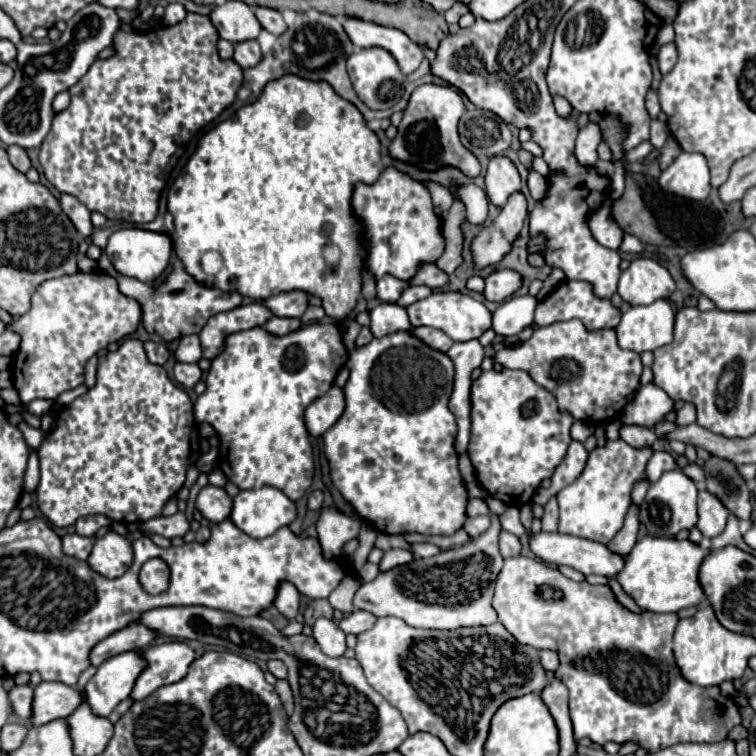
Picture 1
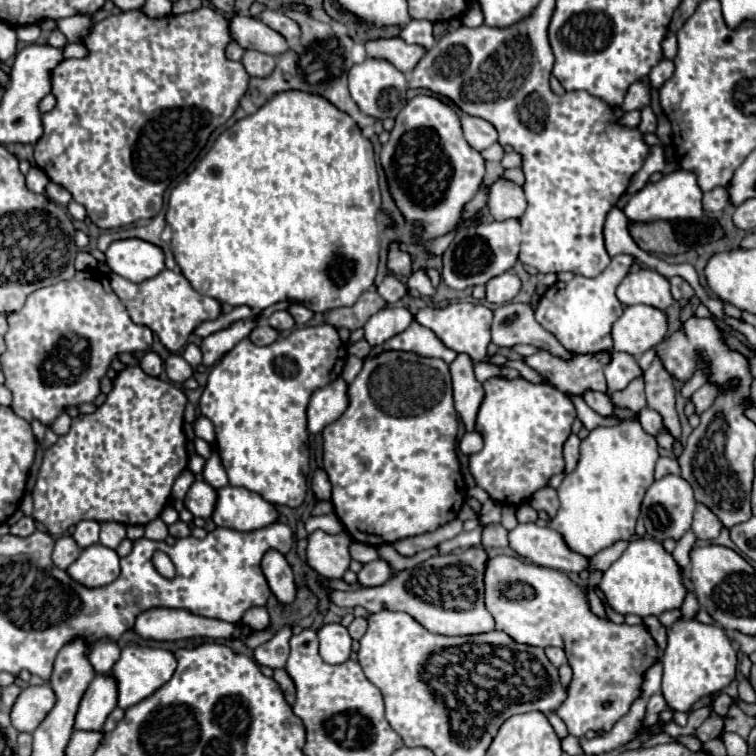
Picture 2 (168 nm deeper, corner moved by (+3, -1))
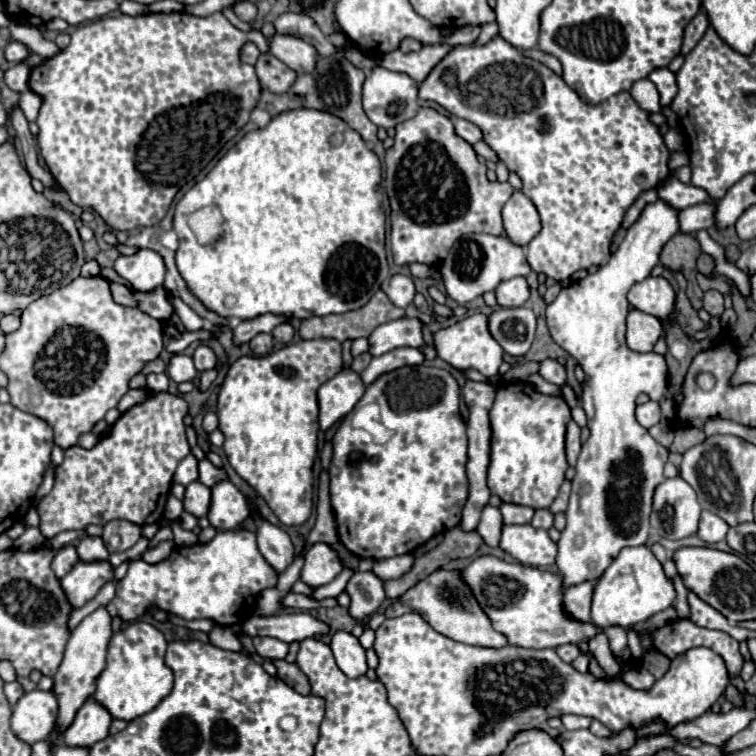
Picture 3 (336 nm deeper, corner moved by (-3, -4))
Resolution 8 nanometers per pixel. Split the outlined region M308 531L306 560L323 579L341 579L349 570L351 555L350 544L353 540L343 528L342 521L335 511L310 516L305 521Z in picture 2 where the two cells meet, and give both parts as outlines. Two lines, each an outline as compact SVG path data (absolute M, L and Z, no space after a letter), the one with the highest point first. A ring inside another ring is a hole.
M331 511L331 513L310 516L307 521L305 521L305 527L308 534L312 534L316 529L323 529L329 534L336 534L342 531L343 525L340 518L338 518L338 514L336 514L335 511Z
M346 528L340 533L329 534L323 529L316 529L307 537L306 560L315 572L323 579L341 579L349 570L351 555L350 544L353 540Z

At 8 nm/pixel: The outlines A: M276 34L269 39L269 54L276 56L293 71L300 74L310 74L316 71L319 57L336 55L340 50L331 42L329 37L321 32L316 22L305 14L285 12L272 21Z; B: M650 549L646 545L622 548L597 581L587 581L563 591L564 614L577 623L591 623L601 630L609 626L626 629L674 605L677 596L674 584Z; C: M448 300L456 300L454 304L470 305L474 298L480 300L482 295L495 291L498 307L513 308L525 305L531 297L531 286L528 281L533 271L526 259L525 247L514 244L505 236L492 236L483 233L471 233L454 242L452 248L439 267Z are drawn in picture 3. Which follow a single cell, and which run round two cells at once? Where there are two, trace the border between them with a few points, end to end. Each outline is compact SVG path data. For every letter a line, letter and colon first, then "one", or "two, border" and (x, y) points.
A: two, border (276, 33), (295, 35), (304, 39), (317, 51), (319, 56)
B: two, border (596, 581), (592, 588), (588, 611), (588, 618), (591, 622)
C: two, border (528, 278), (523, 275), (510, 277), (503, 281), (495, 290)

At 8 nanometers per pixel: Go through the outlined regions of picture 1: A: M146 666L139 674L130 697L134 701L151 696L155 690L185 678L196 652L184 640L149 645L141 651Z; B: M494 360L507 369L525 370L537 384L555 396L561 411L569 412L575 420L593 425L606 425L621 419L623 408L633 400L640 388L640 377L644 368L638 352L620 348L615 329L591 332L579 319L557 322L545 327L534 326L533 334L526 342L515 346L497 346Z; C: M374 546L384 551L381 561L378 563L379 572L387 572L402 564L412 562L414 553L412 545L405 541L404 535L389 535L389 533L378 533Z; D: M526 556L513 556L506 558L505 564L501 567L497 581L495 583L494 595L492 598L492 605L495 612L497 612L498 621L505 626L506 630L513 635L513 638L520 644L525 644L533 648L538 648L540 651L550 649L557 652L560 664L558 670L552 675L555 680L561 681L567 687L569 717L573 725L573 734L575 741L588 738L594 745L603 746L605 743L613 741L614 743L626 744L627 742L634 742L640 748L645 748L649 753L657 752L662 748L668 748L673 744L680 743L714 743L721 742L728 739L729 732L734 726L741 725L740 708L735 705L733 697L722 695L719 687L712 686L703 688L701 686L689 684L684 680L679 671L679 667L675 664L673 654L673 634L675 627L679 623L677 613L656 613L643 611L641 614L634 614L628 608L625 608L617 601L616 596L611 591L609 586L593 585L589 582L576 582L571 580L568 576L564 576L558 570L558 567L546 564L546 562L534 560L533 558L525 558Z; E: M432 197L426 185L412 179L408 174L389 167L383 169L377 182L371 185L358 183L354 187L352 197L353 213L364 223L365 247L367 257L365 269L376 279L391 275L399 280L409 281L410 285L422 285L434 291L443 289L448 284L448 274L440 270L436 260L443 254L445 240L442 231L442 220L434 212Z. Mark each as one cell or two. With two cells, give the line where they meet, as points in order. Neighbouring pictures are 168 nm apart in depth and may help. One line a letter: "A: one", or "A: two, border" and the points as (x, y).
A: one
B: one
C: two, border (384, 551), (386, 549), (402, 548), (411, 552)
D: one
E: two, border (435, 262), (423, 263), (412, 277), (407, 280)

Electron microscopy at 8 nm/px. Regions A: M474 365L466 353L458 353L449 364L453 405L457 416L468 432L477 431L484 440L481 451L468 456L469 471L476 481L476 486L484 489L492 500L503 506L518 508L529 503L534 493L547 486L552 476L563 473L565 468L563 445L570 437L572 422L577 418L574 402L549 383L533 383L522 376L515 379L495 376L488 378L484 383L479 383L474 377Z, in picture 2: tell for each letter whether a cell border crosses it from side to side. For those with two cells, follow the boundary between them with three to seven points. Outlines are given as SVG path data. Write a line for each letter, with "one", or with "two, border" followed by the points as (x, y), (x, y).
A: two, border (482, 383), (483, 397), (478, 405), (474, 422), (475, 430)

